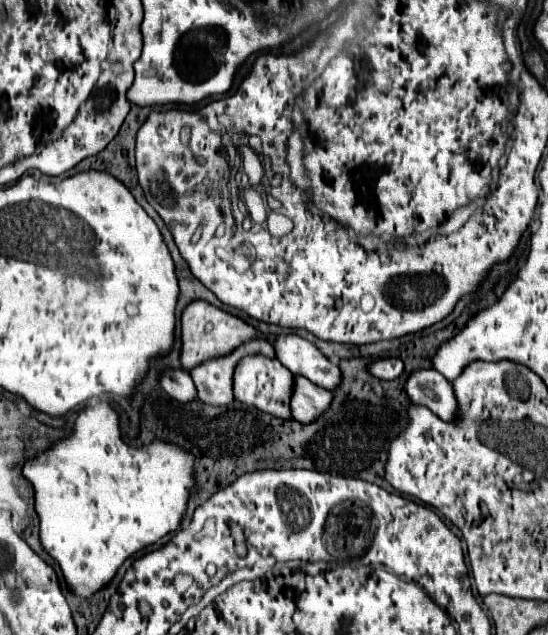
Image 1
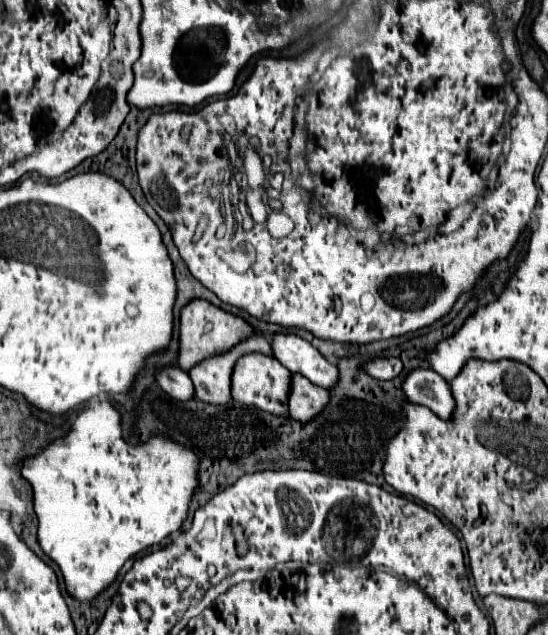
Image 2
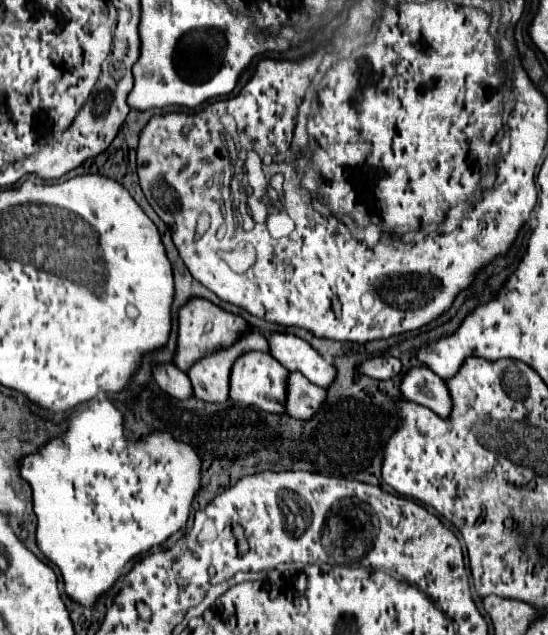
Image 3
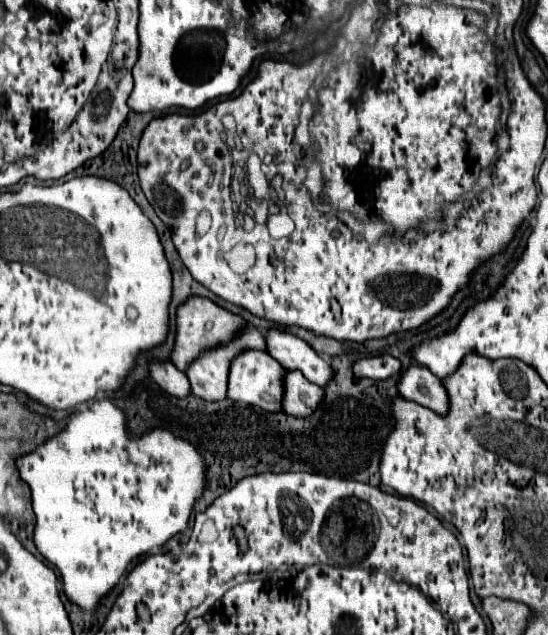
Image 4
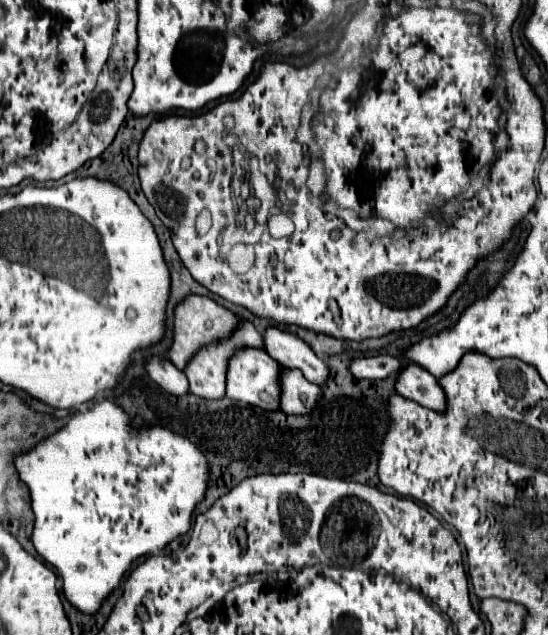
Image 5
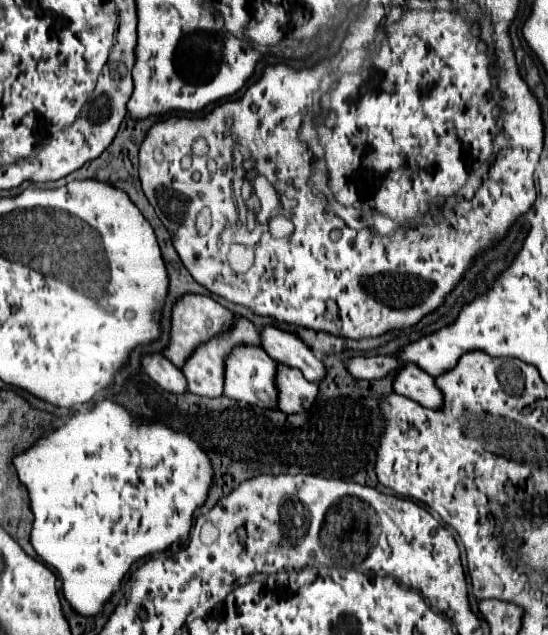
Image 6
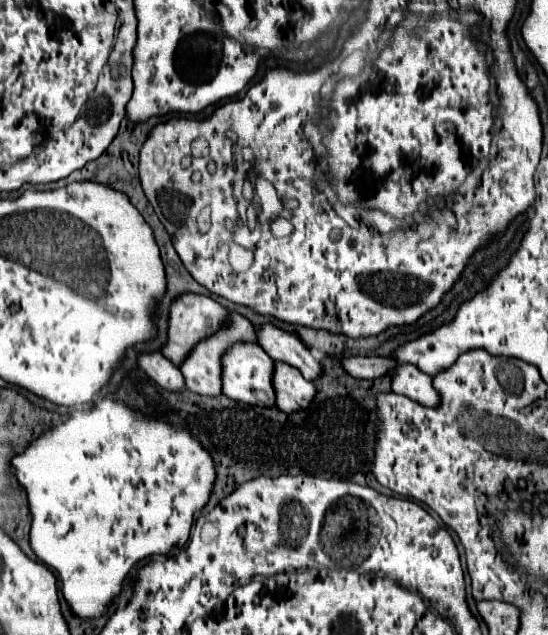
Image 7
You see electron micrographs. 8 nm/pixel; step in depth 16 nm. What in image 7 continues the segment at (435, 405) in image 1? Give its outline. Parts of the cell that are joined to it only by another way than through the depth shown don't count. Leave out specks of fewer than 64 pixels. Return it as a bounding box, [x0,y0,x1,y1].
[392,364,440,406]

